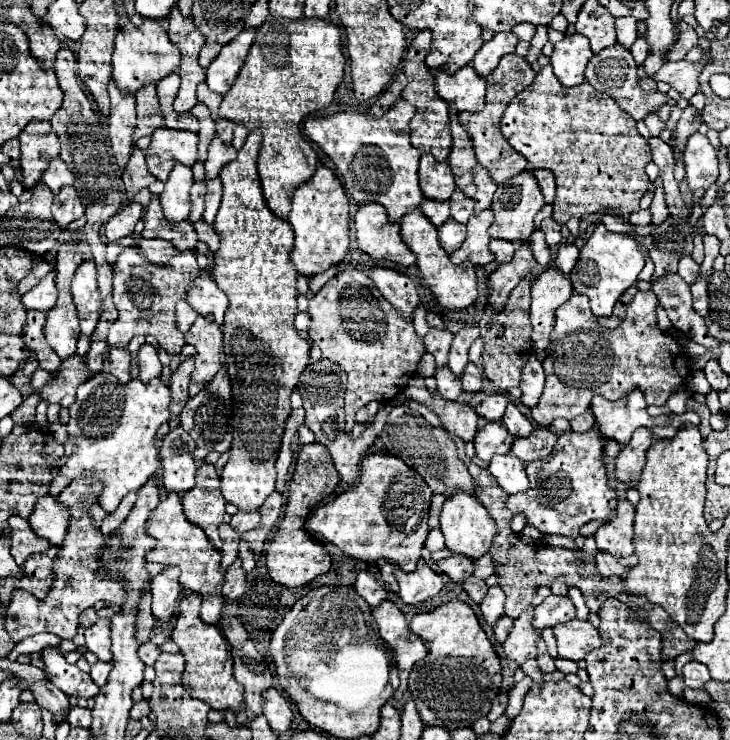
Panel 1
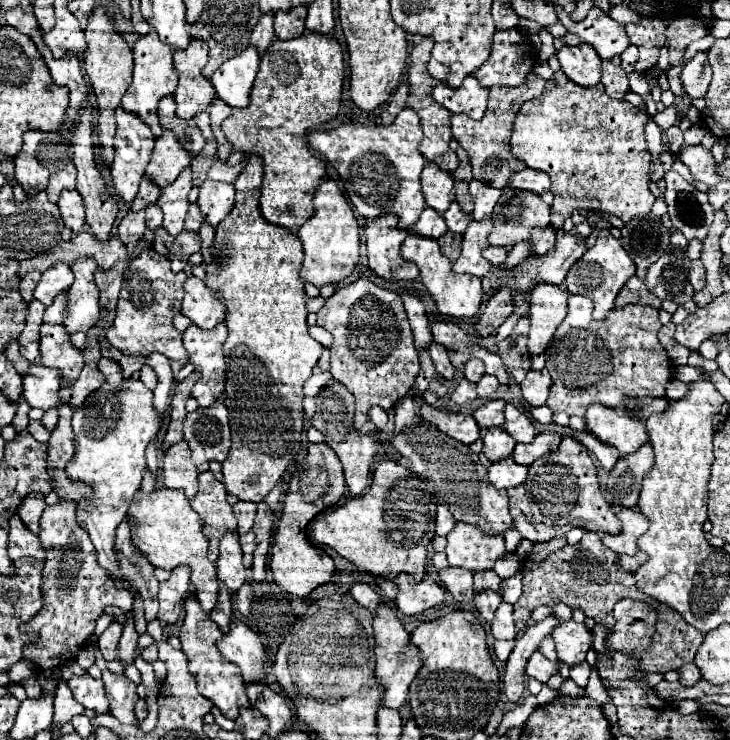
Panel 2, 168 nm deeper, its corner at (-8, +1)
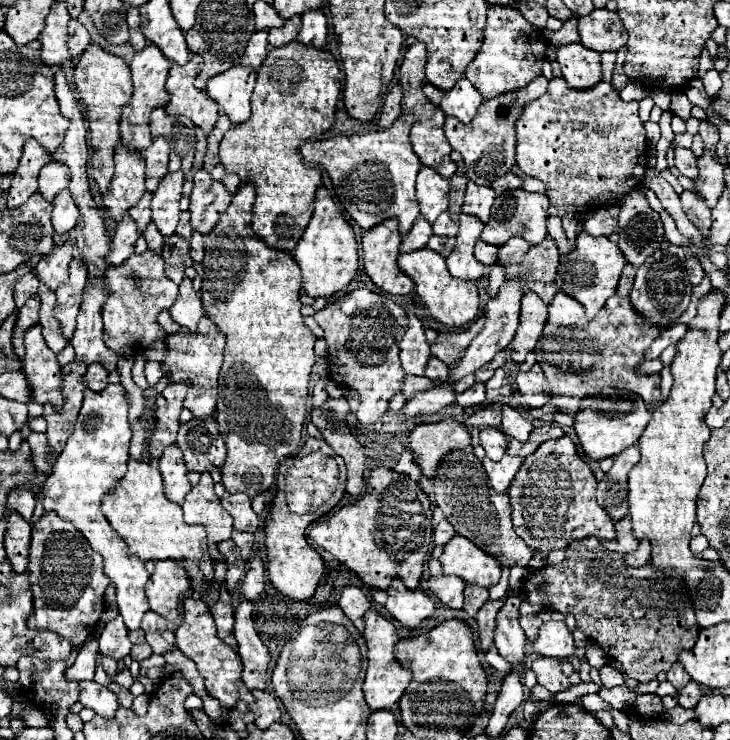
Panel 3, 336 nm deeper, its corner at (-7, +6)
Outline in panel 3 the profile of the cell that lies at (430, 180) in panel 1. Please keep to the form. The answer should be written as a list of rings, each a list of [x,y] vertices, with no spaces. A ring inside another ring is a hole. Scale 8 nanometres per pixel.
[[[421,166],[417,176],[417,202],[421,216],[433,224],[449,206],[449,180],[443,180],[433,168]]]

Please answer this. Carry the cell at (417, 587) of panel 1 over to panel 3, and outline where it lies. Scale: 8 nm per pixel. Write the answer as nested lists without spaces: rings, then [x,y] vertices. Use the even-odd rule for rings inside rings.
[[[393,580],[387,594],[389,594],[389,600],[385,608],[389,616],[397,620],[403,628],[409,628],[409,630],[417,628],[421,620],[425,620],[435,610],[435,602],[427,592],[421,592],[421,590],[411,592],[409,588],[405,588],[401,580]]]

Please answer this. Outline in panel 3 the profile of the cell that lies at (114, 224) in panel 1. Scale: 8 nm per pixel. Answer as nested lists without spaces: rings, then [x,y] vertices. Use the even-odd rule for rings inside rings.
[[[123,216],[123,220],[117,224],[115,234],[111,236],[111,248],[105,256],[105,262],[109,266],[123,264],[133,254],[137,238],[139,234],[135,232],[135,222],[129,216]]]

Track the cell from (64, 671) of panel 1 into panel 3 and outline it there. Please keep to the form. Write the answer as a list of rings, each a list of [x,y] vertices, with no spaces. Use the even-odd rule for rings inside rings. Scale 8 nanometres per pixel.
[[[79,682],[79,688],[81,688],[79,702],[85,708],[91,708],[95,714],[99,714],[103,718],[115,716],[119,702],[117,702],[117,696],[109,688],[105,688],[97,682]]]

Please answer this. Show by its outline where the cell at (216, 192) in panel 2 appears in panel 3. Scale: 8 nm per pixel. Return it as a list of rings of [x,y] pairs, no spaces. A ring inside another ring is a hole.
[[[197,170],[193,178],[193,192],[189,196],[191,228],[201,234],[209,234],[231,204],[231,198],[233,196],[225,190],[225,186],[215,182],[209,172]]]

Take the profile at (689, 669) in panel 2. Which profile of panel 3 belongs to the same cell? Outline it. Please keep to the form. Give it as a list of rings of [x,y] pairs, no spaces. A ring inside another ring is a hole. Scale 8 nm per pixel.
[[[677,662],[669,672],[667,672],[667,680],[679,690],[679,688],[683,688],[683,684],[687,684],[689,680],[691,680],[691,676],[687,676],[687,672],[685,672],[685,668]]]

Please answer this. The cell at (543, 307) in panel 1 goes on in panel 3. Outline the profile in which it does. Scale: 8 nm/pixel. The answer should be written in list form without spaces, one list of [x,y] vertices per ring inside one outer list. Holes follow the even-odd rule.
[[[529,292],[521,300],[521,316],[519,316],[519,328],[515,332],[515,338],[511,342],[511,360],[521,364],[525,356],[535,348],[543,324],[547,320],[547,304],[539,300],[535,292]]]

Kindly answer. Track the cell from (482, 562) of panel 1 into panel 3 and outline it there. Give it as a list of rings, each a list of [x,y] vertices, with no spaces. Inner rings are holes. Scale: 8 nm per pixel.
[[[467,586],[465,588],[465,604],[463,604],[463,610],[475,618],[479,608],[489,600],[489,592],[485,588],[479,588],[479,586]]]

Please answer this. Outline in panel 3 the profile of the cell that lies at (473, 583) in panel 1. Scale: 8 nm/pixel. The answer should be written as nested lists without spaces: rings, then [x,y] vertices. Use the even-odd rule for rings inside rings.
[[[497,600],[497,602],[487,602],[479,614],[477,614],[477,626],[479,626],[479,646],[483,652],[487,652],[493,644],[493,632],[495,632],[495,626],[497,626],[497,612],[503,608],[505,600]]]

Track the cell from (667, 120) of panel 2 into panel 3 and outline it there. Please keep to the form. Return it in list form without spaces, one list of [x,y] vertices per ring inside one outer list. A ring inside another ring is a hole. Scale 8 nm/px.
[[[648,120],[644,124],[644,128],[645,128],[646,137],[649,143],[651,143],[652,145],[656,145],[661,136],[659,125],[651,120]]]

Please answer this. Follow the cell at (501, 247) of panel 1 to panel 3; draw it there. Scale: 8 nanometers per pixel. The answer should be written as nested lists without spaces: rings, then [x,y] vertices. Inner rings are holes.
[[[477,242],[475,244],[475,258],[485,264],[485,266],[491,266],[495,264],[495,256],[497,256],[497,248],[493,248],[491,244],[485,244],[485,242]]]

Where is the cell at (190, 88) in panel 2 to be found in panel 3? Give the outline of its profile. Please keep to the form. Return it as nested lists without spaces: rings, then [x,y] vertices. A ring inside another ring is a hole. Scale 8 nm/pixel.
[[[193,54],[189,64],[171,66],[165,84],[165,90],[169,92],[171,98],[165,106],[165,112],[175,116],[187,116],[195,126],[199,126],[205,134],[209,134],[219,118],[219,108],[203,90],[197,90],[193,86],[193,80],[199,74],[197,60],[201,60],[201,56]]]

